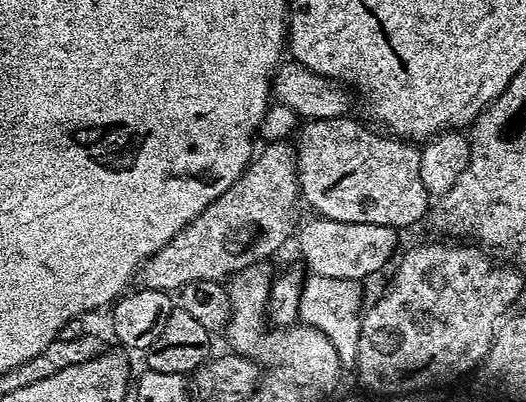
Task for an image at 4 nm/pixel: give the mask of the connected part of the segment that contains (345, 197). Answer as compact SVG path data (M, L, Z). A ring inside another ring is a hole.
M346 116L309 120L296 131L297 179L301 185L301 197L304 205L313 209L314 215L351 224L383 224L401 232L404 226L415 225L431 210L431 196L427 188L423 188L419 173L421 152L412 141L369 126L356 122L353 116Z

